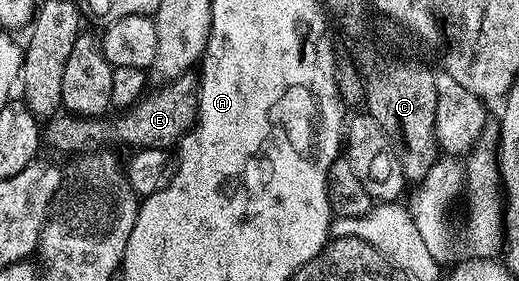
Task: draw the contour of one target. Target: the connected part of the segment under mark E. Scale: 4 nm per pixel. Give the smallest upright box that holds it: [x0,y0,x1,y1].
[46,73,198,154]

